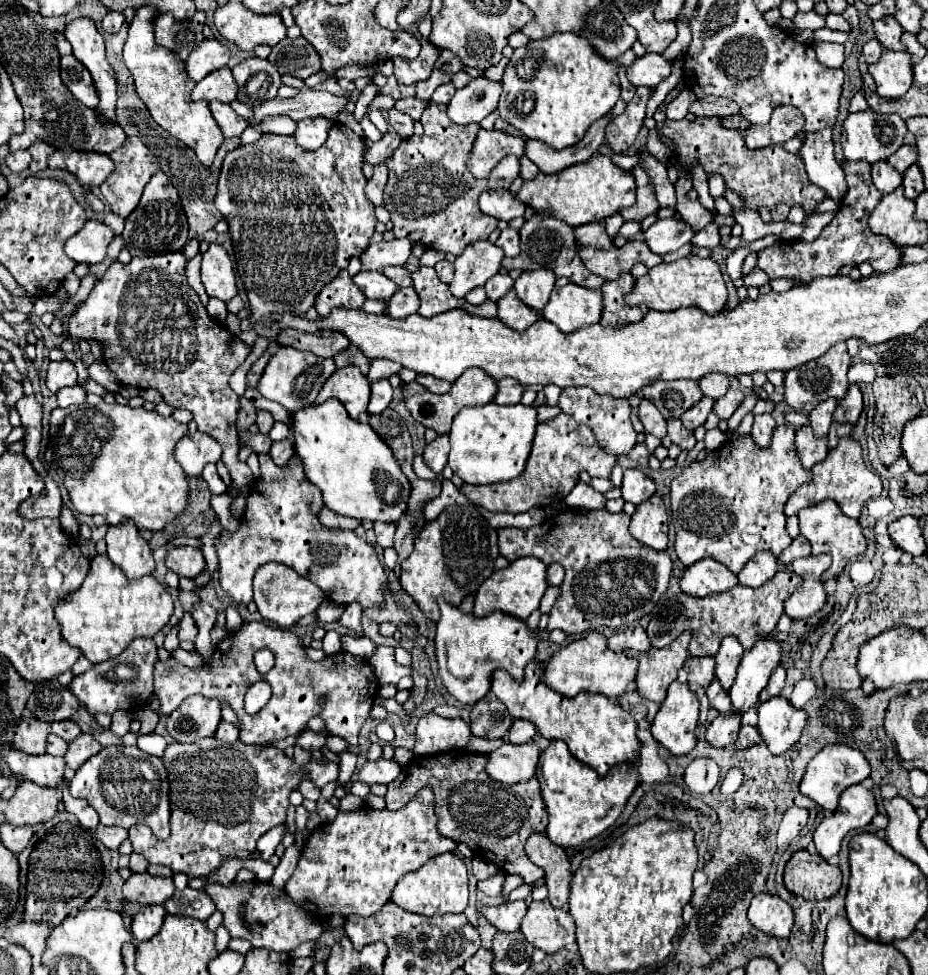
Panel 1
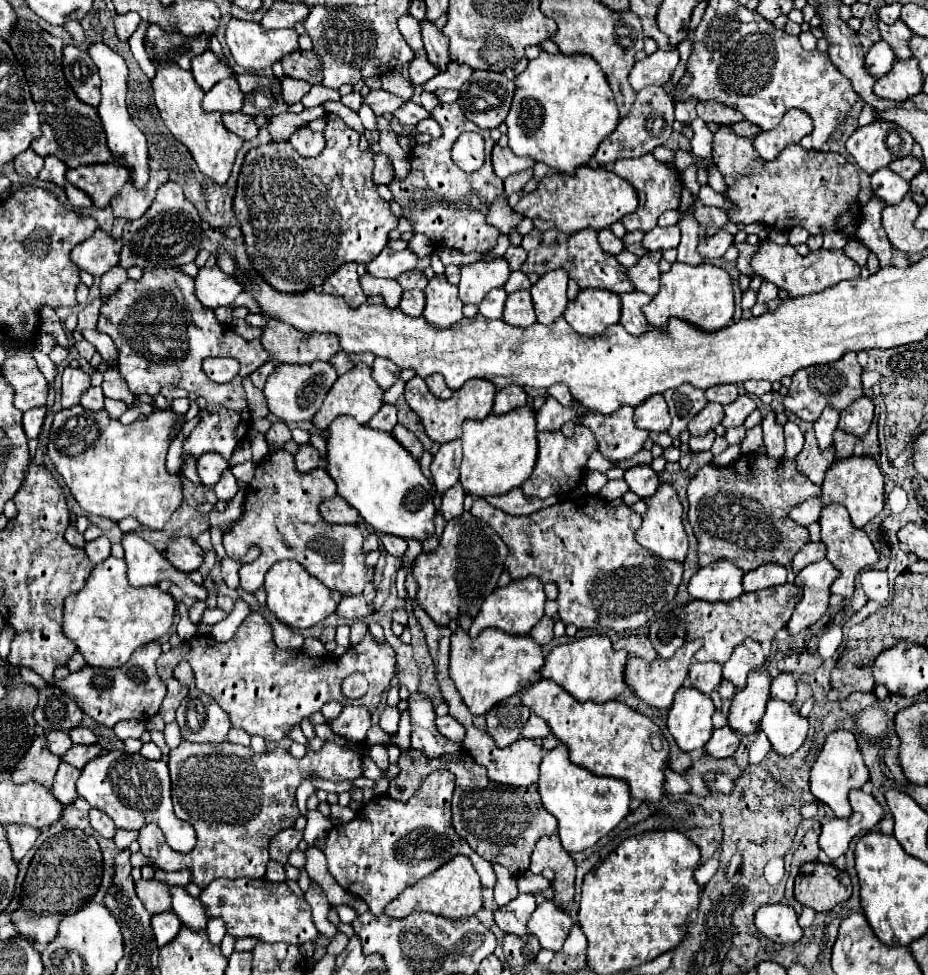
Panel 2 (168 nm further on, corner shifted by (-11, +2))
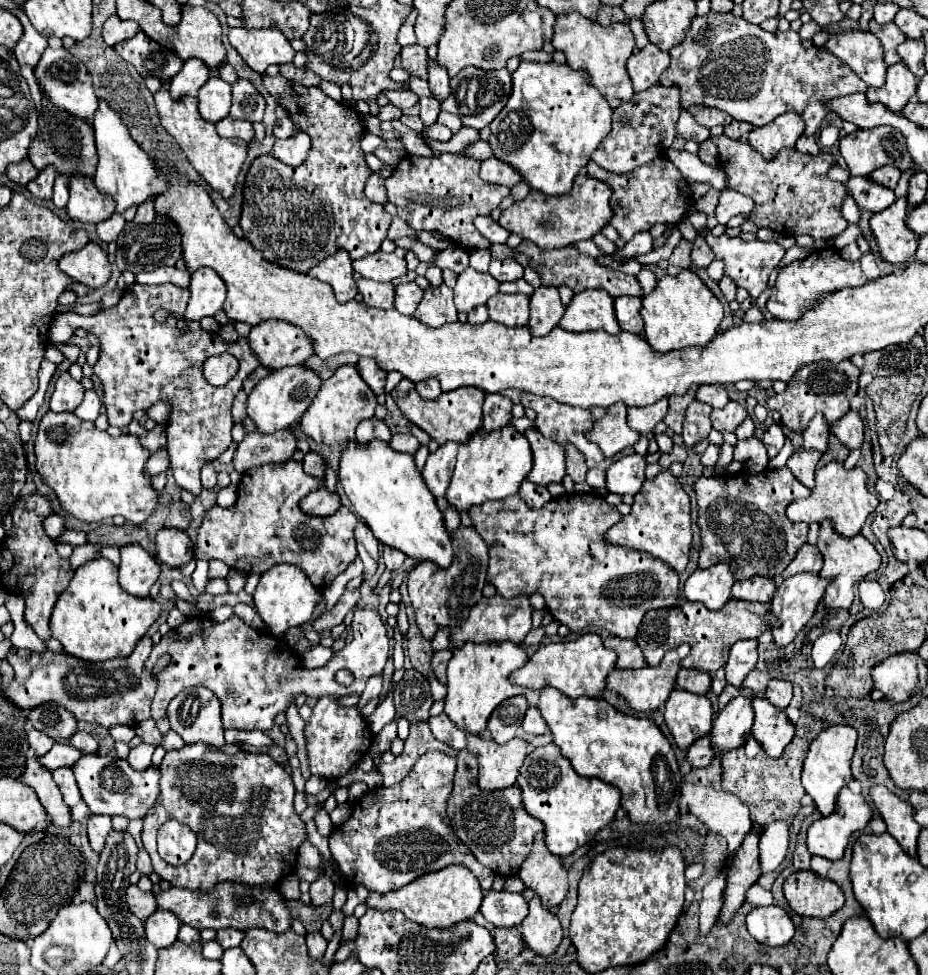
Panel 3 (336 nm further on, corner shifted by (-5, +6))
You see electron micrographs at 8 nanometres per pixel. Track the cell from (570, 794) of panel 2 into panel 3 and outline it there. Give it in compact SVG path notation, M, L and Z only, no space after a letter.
M554 742L534 748L526 756L524 766L520 768L518 784L522 788L524 808L544 822L546 846L556 856L568 856L582 844L590 842L600 828L614 820L622 798L618 788L612 784L598 778L578 776Z

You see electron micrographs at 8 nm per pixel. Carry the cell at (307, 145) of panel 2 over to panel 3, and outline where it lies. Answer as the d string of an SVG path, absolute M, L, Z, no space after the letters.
M296 132L294 136L290 138L284 138L284 140L276 140L274 148L272 148L272 154L282 160L284 164L290 164L290 166L298 166L306 160L306 156L310 154L310 136L306 132Z

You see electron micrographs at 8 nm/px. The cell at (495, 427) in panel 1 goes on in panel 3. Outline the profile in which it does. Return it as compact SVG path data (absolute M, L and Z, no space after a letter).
M510 424L494 432L474 432L468 442L458 446L456 468L446 492L446 500L458 510L468 510L472 504L486 500L504 500L518 492L520 482L532 468L532 450L524 434Z

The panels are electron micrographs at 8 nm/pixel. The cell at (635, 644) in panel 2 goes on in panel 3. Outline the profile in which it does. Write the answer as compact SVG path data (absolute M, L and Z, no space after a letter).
M608 636L604 640L604 646L618 654L618 662L616 662L618 668L642 668L646 664L636 640L622 640L618 636Z

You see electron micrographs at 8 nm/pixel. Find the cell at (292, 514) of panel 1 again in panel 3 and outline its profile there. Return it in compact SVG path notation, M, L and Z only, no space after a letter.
M294 460L250 468L242 474L236 504L230 508L214 506L206 512L206 518L198 528L194 558L216 558L226 562L230 568L248 574L264 574L274 564L286 562L302 568L316 588L326 588L356 558L354 528L358 524L358 516L346 508L338 510L330 518L302 512L300 500L322 484L322 478L308 476L302 470L302 464Z

